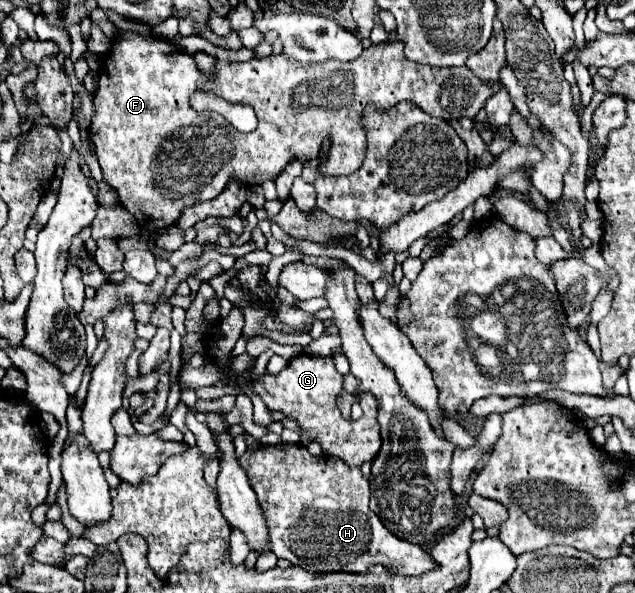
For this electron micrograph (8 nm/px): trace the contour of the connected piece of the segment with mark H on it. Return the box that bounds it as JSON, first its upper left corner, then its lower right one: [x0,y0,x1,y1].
[243,444,437,576]

